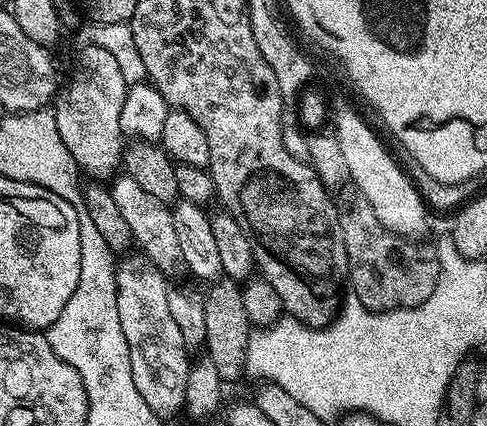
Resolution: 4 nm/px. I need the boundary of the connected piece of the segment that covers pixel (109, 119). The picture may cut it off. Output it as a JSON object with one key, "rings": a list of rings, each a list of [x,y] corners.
{"rings":[[[86,43],[77,56],[77,69],[69,81],[60,85],[52,105],[59,138],[73,155],[78,169],[97,182],[109,182],[118,175],[123,164],[123,133],[119,114],[123,114],[123,98],[127,83],[114,55],[99,45]]]}

